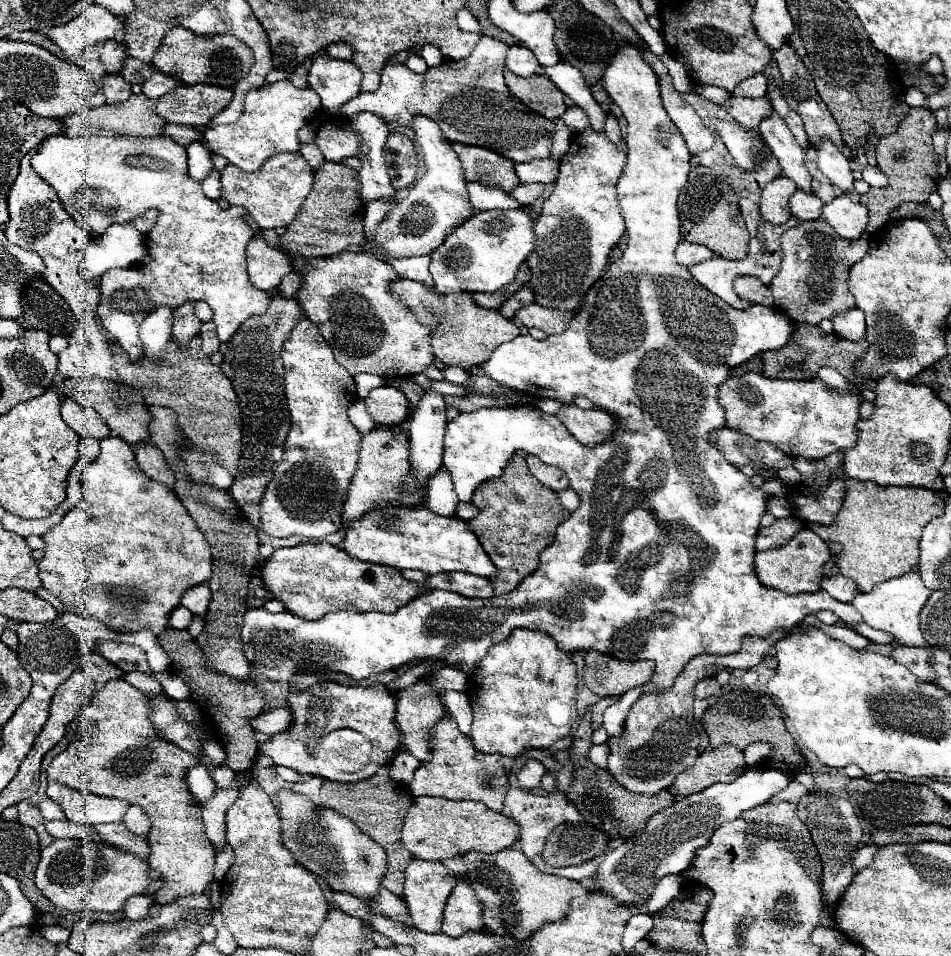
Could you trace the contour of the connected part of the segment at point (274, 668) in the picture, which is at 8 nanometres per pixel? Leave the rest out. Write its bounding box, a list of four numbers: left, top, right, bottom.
[241,45,863,757]

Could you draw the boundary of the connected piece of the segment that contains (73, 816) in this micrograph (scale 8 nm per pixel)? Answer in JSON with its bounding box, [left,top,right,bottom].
[47,781,127,825]

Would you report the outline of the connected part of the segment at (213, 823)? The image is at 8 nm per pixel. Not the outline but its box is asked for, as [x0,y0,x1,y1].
[199,787,239,851]

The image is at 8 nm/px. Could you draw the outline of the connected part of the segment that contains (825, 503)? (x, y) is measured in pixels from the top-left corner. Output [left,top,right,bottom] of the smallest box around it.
[791,479,845,525]

